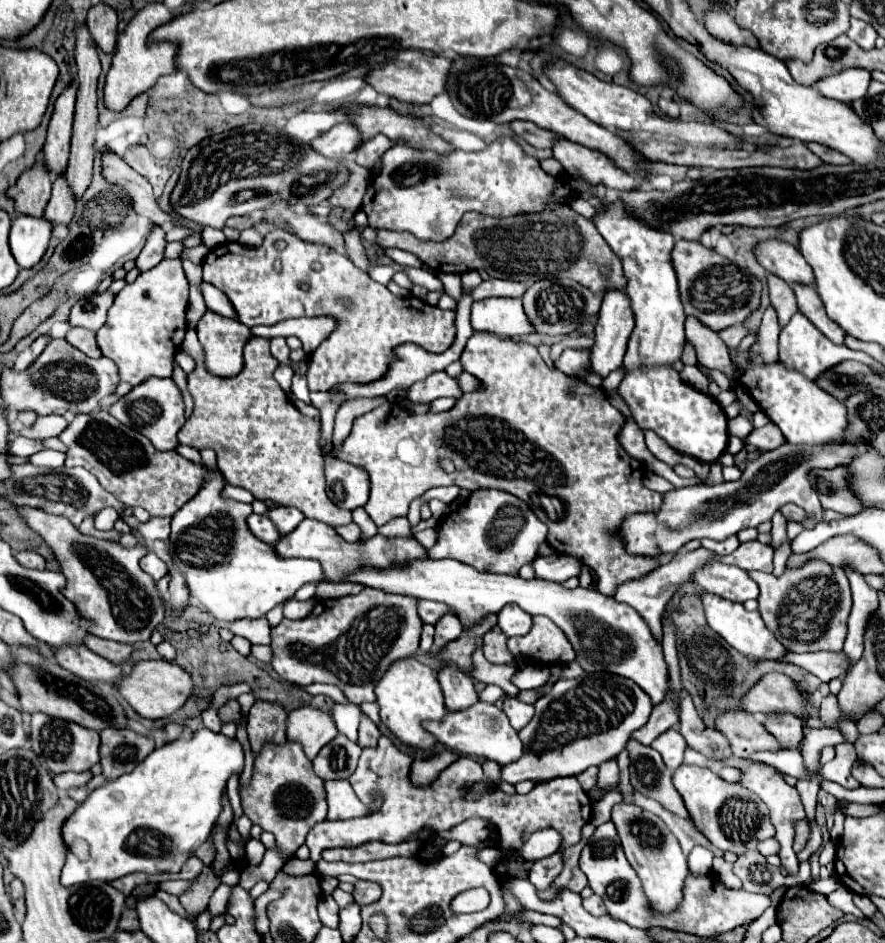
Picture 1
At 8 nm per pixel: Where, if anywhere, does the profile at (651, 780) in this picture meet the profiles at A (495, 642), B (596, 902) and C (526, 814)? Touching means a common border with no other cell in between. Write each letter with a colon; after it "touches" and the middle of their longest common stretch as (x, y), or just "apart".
A: apart
B: apart
C: apart

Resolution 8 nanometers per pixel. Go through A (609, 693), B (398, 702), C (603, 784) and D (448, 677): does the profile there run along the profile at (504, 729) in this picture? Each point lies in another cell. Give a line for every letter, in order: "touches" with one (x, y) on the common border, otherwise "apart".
A: touches (521, 753)
B: touches (431, 719)
C: apart
D: touches (464, 708)

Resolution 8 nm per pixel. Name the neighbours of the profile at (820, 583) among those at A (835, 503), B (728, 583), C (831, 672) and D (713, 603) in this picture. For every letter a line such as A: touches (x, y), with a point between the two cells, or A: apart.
A: apart
B: touches (755, 582)
C: touches (815, 651)
D: touches (771, 631)

